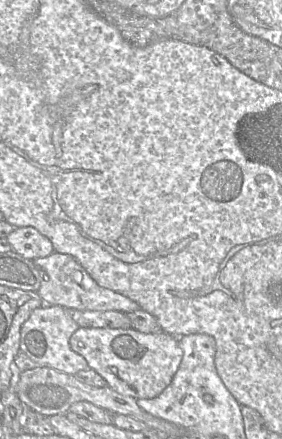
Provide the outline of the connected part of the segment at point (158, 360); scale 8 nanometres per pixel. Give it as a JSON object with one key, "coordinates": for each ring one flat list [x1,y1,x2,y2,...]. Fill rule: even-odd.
{"coordinates":[[80,327,69,340,71,349,84,357,89,368,95,370,114,391,134,399,157,397,170,384,183,358,183,350,176,337,163,331,142,333,134,328]]}

